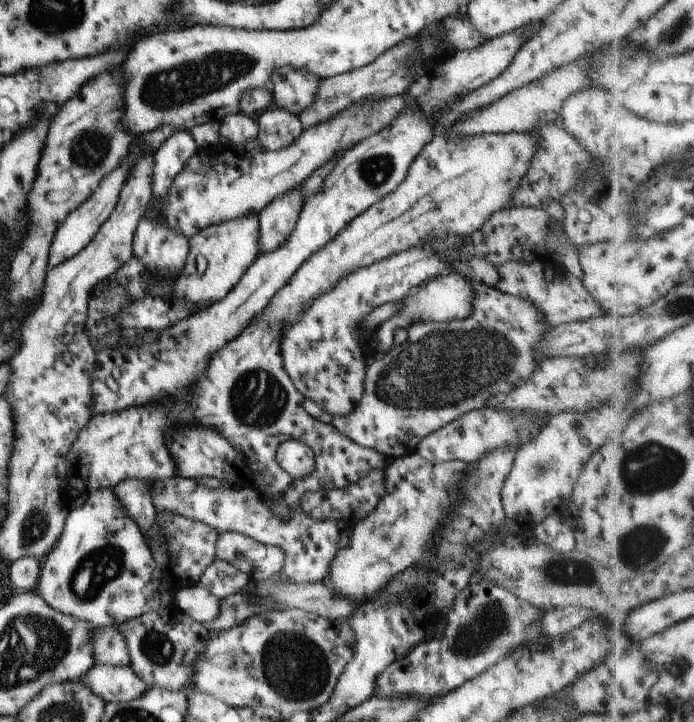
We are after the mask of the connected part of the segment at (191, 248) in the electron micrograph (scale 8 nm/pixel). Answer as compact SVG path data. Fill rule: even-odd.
M258 215L239 217L200 230L188 238L188 255L185 264L174 278L171 294L175 299L182 299L186 306L197 308L192 312L203 310L207 304L221 300L243 276L245 268L253 262L258 252ZM197 256L205 260L207 267L203 272L197 270Z

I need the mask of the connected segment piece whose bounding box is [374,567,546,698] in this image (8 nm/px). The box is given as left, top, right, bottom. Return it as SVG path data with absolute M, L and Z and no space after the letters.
M479 567L469 575L468 583L460 590L447 610L447 622L442 637L432 641L423 640L409 653L388 664L375 679L374 694L399 696L419 694L441 696L465 680L481 674L505 654L521 644L537 640L540 632L540 617L546 612L529 602L522 601L515 593L489 581Z

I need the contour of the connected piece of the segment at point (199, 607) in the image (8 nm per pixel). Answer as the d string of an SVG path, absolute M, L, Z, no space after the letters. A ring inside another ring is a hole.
M195 584L180 587L173 596L172 604L195 622L207 626L219 612L219 601L201 584Z

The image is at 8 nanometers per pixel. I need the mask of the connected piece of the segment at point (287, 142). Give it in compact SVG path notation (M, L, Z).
M273 106L255 116L258 126L256 138L267 151L291 146L301 134L300 120L290 112Z

